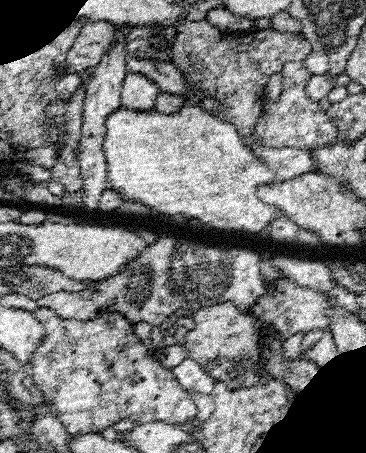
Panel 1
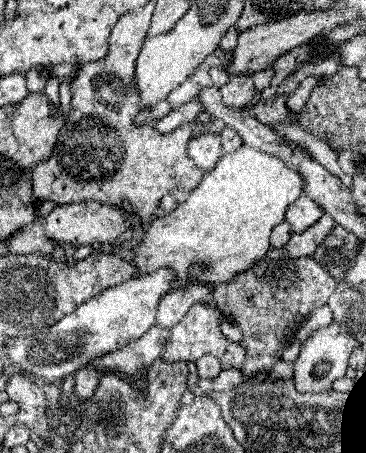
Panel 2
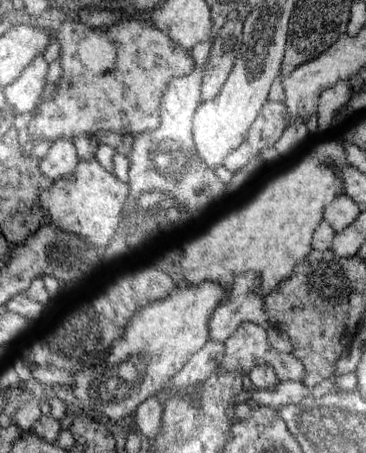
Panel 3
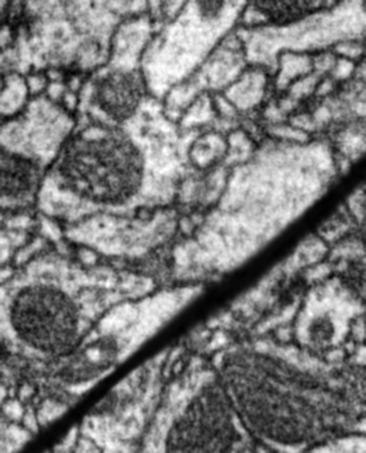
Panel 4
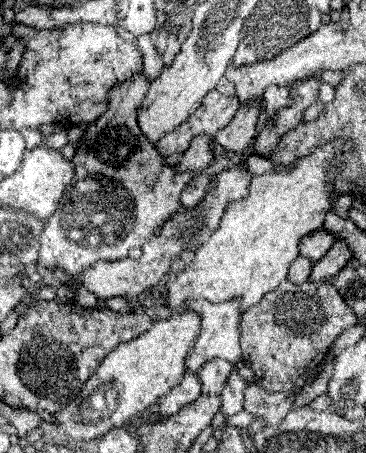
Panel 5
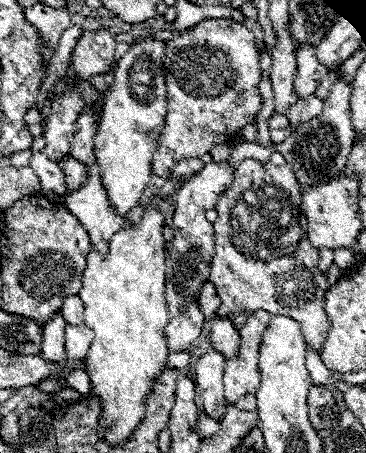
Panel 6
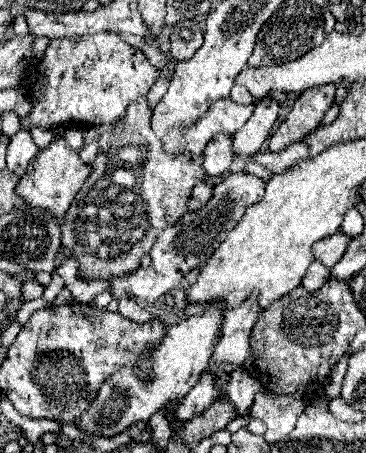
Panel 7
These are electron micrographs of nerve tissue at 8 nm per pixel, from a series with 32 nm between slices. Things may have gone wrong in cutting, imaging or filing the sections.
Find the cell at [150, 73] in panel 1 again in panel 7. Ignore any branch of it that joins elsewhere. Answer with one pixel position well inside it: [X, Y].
[357, 258]

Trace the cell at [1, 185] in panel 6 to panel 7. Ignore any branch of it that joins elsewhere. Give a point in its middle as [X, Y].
[280, 413]

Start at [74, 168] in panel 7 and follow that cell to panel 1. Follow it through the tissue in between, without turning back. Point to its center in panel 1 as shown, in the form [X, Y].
[224, 341]

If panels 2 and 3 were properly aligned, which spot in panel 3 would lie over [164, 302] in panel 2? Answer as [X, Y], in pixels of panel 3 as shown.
[212, 319]

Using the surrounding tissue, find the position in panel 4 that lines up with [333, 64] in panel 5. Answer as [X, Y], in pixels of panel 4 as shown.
[354, 38]

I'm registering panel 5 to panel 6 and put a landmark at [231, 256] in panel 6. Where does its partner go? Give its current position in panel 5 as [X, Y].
[146, 209]

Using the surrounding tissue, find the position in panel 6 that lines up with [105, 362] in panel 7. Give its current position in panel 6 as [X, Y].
[175, 111]

